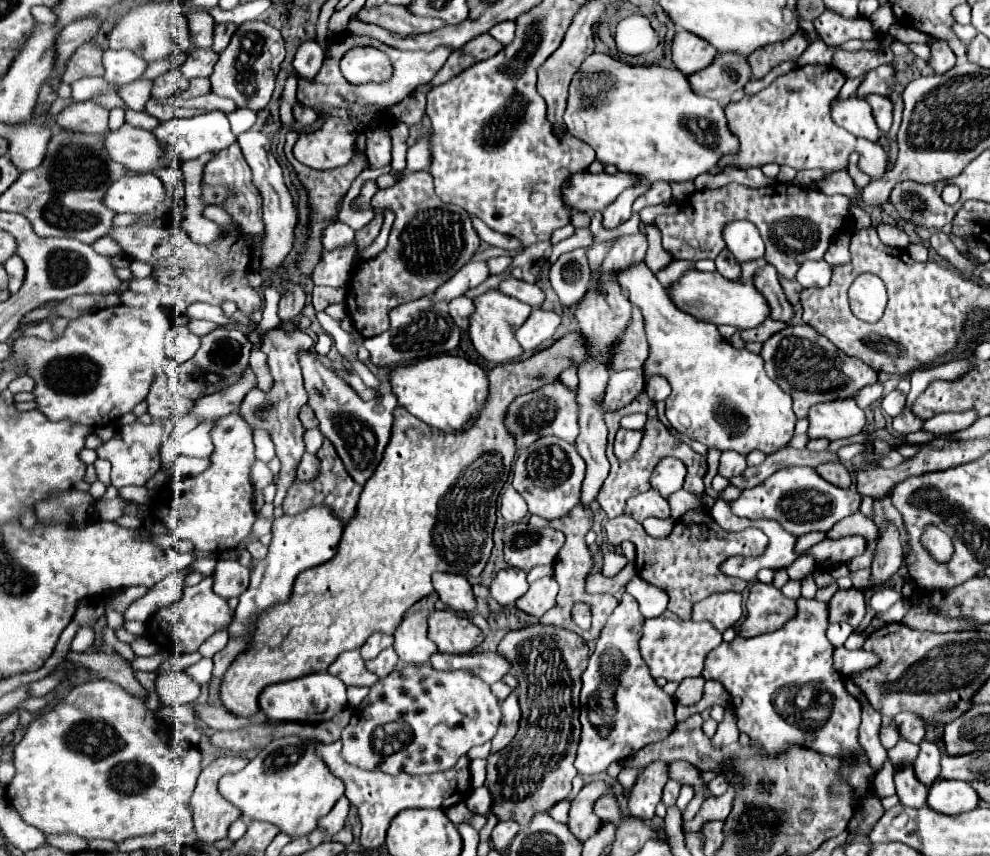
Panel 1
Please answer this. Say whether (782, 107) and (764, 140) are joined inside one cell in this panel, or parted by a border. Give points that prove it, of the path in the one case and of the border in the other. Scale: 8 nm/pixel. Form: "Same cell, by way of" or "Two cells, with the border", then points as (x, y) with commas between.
Same cell, by way of (762, 138)

